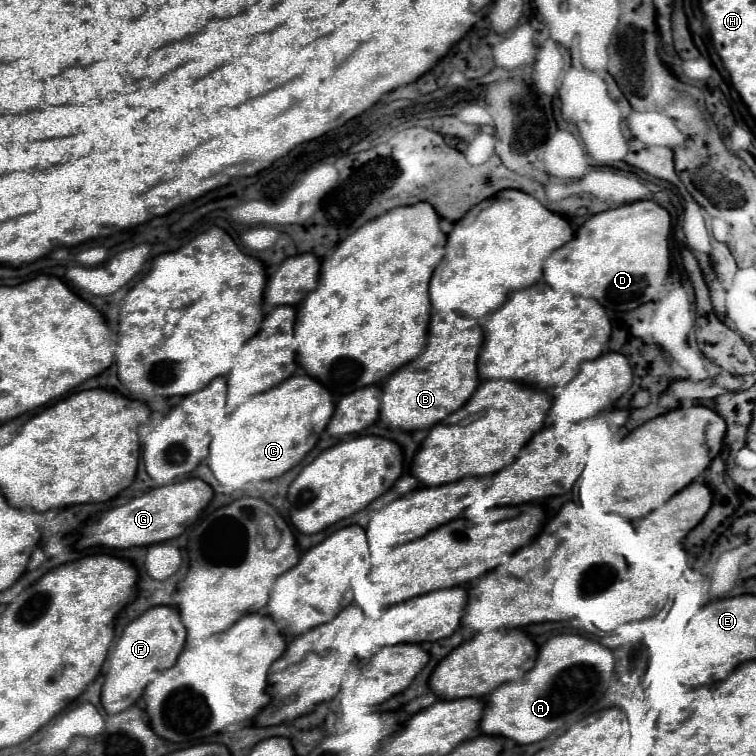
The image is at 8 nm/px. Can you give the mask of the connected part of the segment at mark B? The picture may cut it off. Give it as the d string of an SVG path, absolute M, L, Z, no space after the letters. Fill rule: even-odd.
M454 311L434 313L428 325L428 337L422 353L392 373L382 389L380 421L386 427L404 431L430 429L446 415L458 411L474 393L480 383L476 371L476 357L482 347L484 335L474 317L464 317Z

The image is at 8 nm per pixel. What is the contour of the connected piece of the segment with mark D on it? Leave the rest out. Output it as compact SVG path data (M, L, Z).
M636 201L588 217L574 239L544 261L544 281L560 291L590 297L614 313L632 311L654 299L670 271L670 215L654 201Z

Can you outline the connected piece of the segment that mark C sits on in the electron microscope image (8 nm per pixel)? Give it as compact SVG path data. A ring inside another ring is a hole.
M224 375L224 379L226 379L226 405L224 405L226 417L212 421L212 427L208 427L214 431L214 435L210 441L210 453L204 463L212 469L220 485L230 487L234 491L242 489L244 483L276 479L284 475L288 469L292 469L296 463L300 463L306 457L306 453L316 445L320 433L326 429L326 423L330 421L330 415L334 413L330 393L308 375L292 375L290 379L282 381L276 387L270 387L264 393L246 395L246 399L242 399L234 407L230 405L230 375Z

